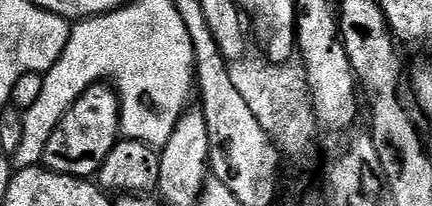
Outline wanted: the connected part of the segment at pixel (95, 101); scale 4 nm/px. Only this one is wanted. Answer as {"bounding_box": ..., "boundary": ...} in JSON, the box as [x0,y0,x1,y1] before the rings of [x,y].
{"bounding_box":[41,82,122,179],"boundary":[[[105,82],[96,83],[70,106],[60,125],[56,125],[42,154],[41,166],[77,179],[97,176],[108,153],[112,153],[118,144],[121,129],[122,103],[118,100],[117,90]]]}

